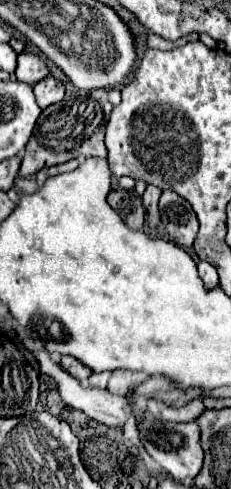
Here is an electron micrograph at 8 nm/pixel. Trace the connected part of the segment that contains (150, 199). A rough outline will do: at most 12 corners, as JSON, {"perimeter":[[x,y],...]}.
{"perimeter":[[148,184],[142,196],[150,226],[160,224],[158,198],[162,190]]}

